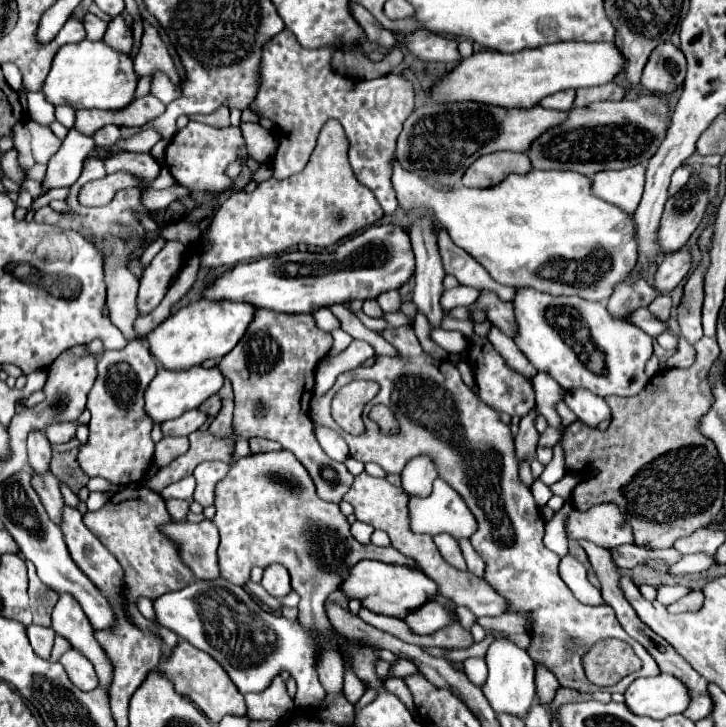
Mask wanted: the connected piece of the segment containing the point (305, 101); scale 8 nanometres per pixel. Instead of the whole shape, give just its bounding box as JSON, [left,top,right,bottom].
[250,29,414,215]

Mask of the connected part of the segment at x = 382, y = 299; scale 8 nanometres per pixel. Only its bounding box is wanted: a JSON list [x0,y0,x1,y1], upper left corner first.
[376,290,401,313]

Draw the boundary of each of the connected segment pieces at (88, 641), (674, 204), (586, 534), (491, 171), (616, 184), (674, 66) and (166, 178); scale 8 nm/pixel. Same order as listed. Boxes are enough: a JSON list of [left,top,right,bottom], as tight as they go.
[[52,593,114,691],[658,177,708,255],[566,503,634,549],[462,153,530,187],[592,165,644,213],[642,41,686,95],[152,167,174,189]]

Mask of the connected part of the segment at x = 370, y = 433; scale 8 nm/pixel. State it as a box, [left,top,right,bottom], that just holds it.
[312,327,660,693]

